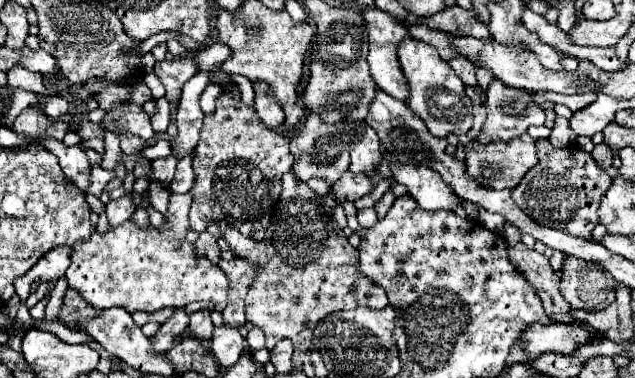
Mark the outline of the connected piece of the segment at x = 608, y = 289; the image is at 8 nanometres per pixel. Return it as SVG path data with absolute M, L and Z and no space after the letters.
M568 256L562 266L560 294L572 308L584 308L590 312L604 310L616 298L616 284L618 282L612 274L596 262Z

